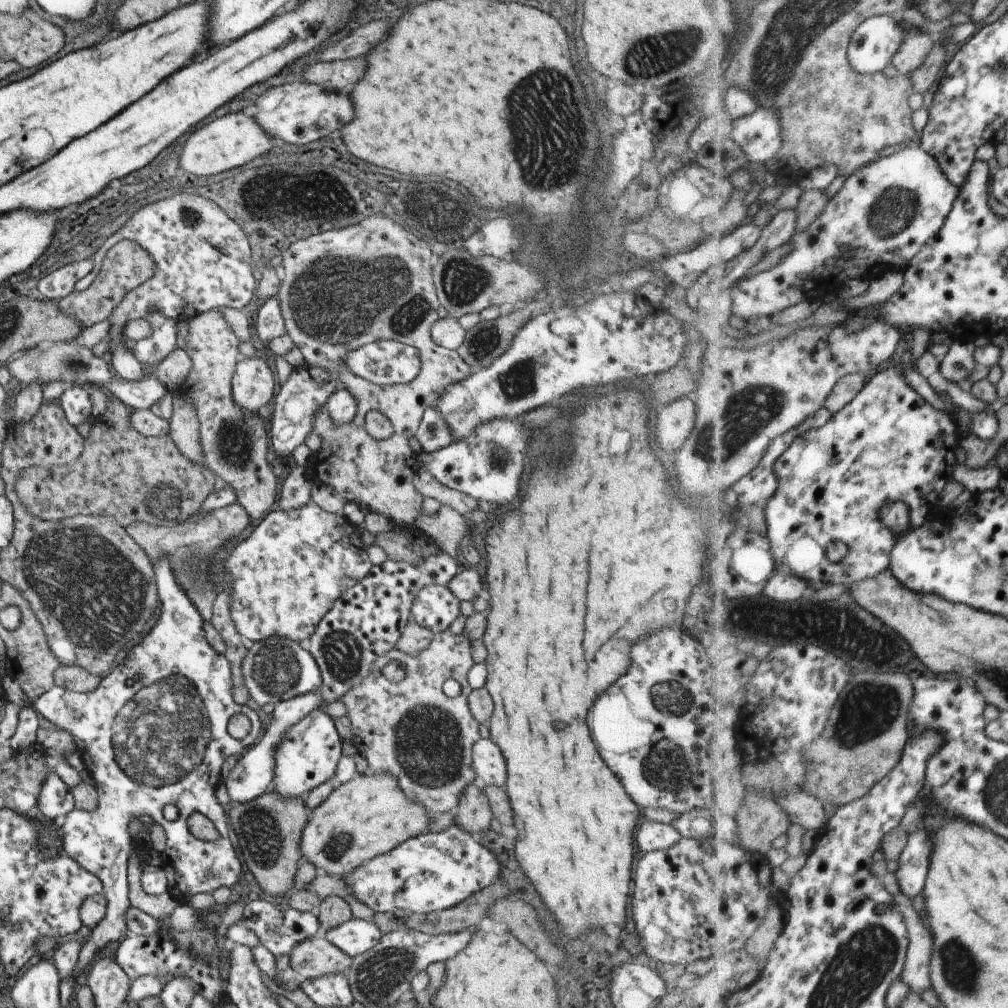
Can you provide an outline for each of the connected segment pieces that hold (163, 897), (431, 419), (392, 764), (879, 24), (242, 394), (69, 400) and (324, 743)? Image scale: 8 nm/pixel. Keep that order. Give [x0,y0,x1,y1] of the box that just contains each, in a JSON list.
[[127,852,181,922],[415,405,452,453],[339,630,480,818],[849,15,924,74],[231,355,274,415],[60,384,93,427],[267,708,342,801]]

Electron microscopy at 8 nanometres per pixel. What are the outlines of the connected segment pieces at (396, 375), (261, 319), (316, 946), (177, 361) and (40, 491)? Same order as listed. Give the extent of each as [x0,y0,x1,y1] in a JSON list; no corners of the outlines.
[[342,339,421,386],[251,297,287,346],[291,934,353,981],[155,348,192,392],[14,393,216,528]]

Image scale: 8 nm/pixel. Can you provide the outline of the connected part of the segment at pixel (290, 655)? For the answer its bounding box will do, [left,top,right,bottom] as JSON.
[242,636,323,707]

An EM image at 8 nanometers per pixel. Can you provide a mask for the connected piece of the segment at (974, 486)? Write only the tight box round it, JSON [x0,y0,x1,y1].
[954,461,1002,494]

